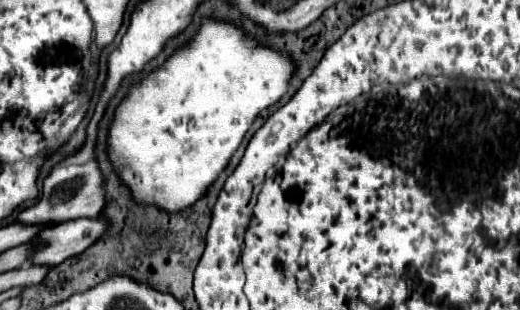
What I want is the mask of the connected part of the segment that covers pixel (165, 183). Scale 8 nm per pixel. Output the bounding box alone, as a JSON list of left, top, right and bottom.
[109,19,293,211]

